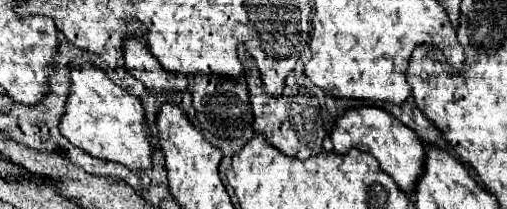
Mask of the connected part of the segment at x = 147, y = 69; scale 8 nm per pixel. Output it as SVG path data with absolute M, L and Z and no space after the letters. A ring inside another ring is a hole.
M130 35L124 41L124 63L126 69L152 93L188 89L188 79L182 77L182 73L166 73L166 69L162 69L158 59L150 53L150 47L144 45L138 37Z

